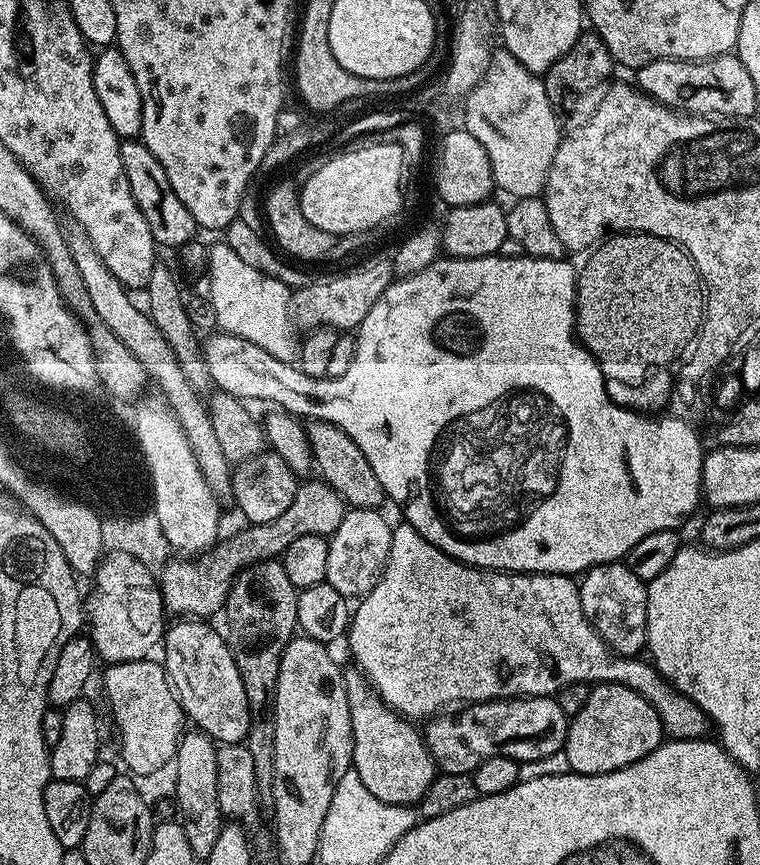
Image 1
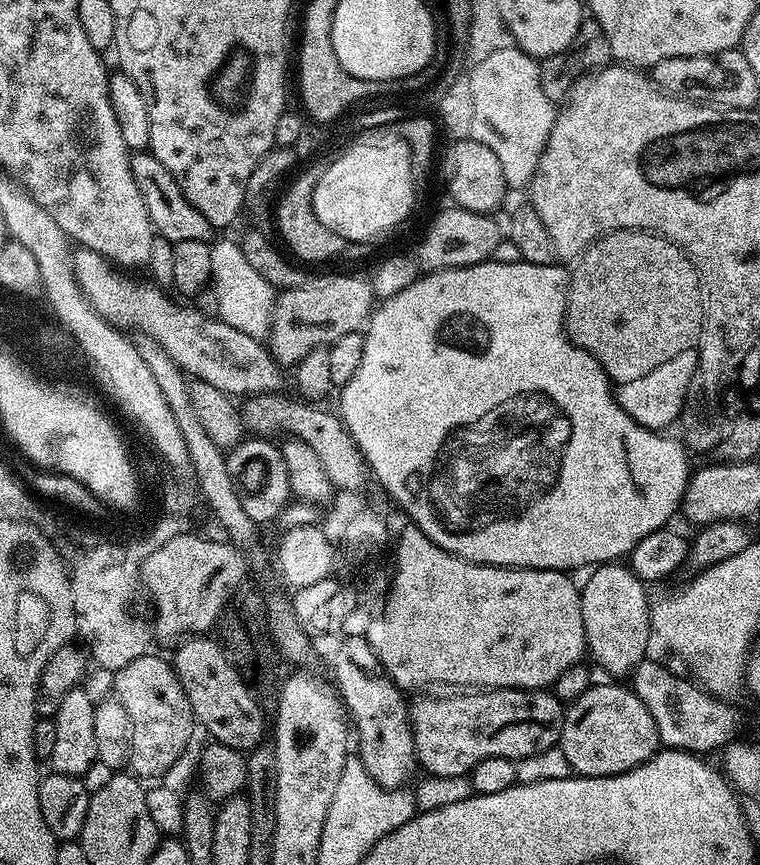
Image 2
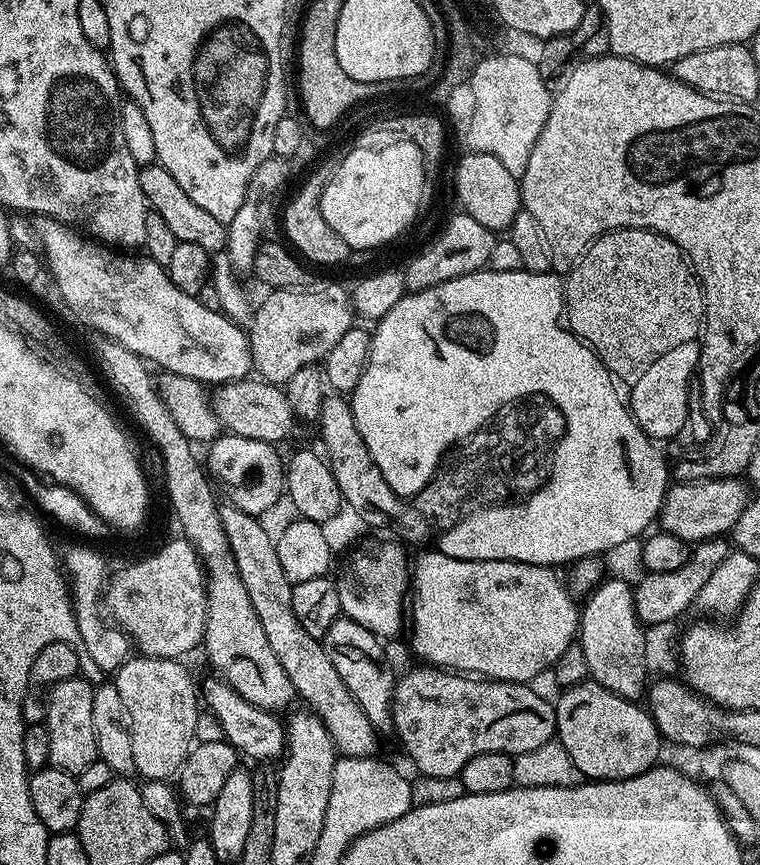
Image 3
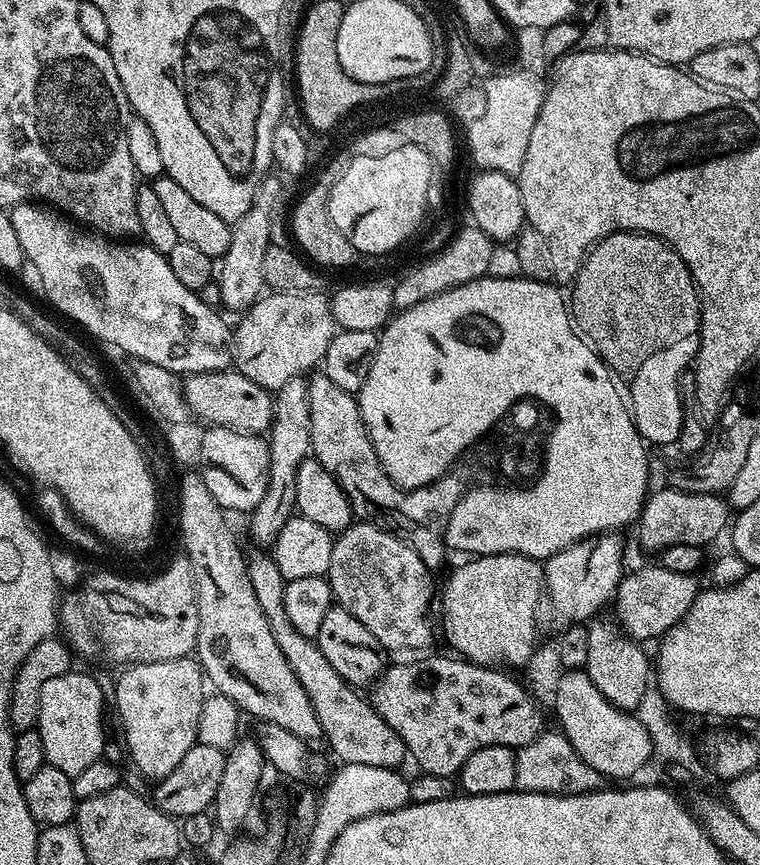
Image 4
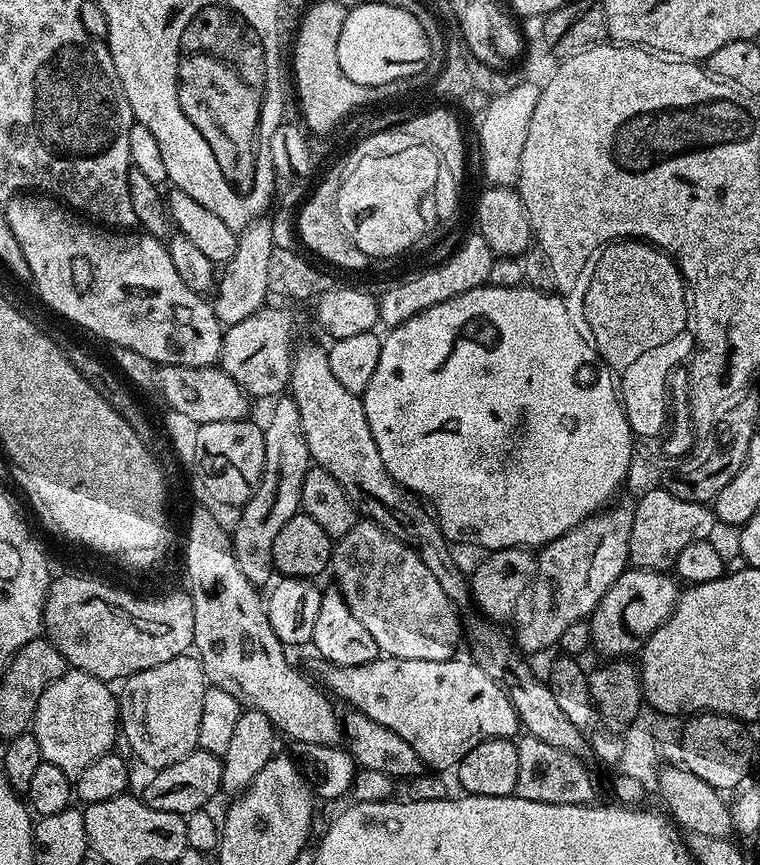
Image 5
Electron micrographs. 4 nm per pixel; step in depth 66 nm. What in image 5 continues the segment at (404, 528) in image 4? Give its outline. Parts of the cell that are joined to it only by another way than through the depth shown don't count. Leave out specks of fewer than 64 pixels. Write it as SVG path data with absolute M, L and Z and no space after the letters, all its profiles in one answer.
M302 344L295 349L292 358L290 395L292 400L298 402L298 410L302 413L302 430L306 434L306 446L310 446L313 465L325 468L340 483L344 493L356 505L357 513L361 517L371 520L379 528L386 529L391 536L398 538L404 544L409 544L420 555L422 562L430 566L442 590L446 590L446 594L452 599L457 609L464 610L467 604L473 603L470 580L467 575L463 576L460 573L460 568L452 557L453 545L442 534L435 515L413 493L403 488L392 477L390 470L386 470L386 462L382 462L382 454L378 454L378 442L374 442L374 434L370 434L370 422L366 422L364 401L357 393L346 390L342 382L338 382L334 370L330 370L327 347L319 348L316 344Z

